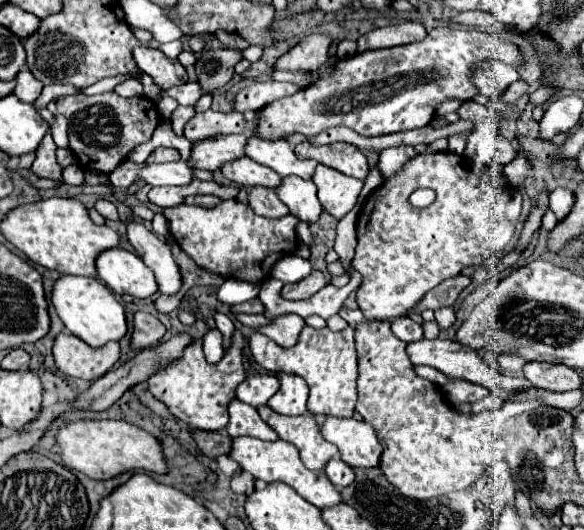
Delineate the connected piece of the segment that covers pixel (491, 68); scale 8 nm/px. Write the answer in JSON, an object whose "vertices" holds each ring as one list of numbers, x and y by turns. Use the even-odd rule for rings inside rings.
{"vertices":[[488,60,482,66,476,66,472,72,472,80,478,86,480,94,490,100,500,96,518,78,518,70,510,68,508,64,502,64,500,60]]}

